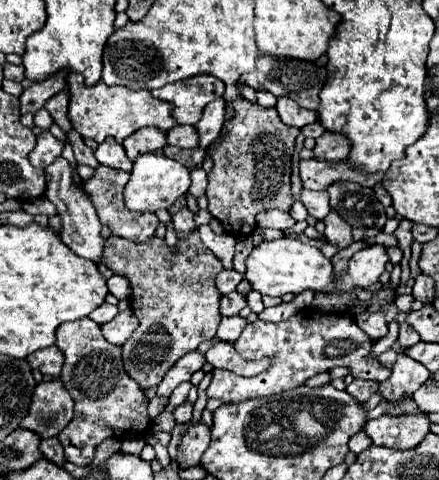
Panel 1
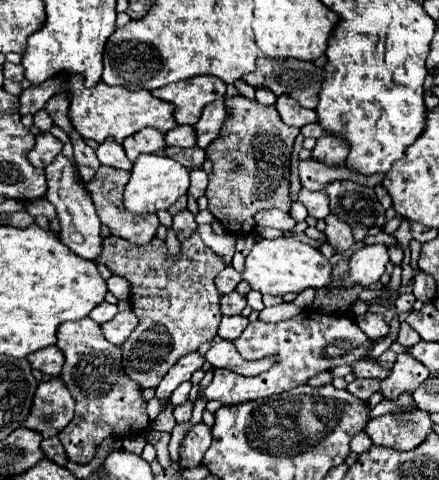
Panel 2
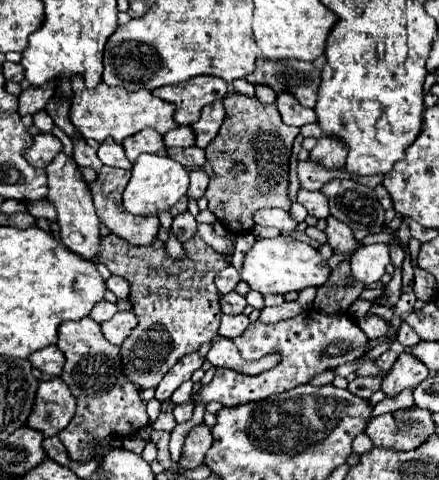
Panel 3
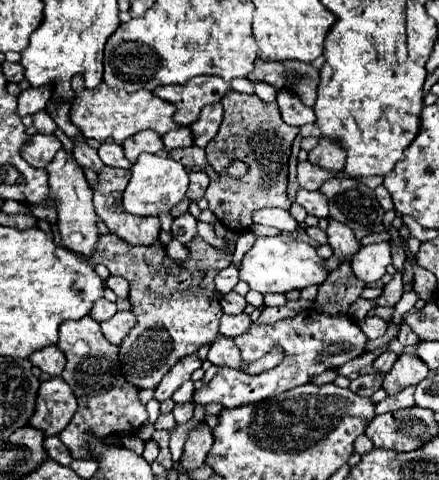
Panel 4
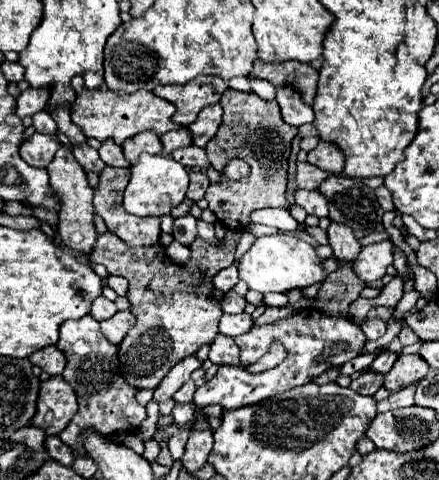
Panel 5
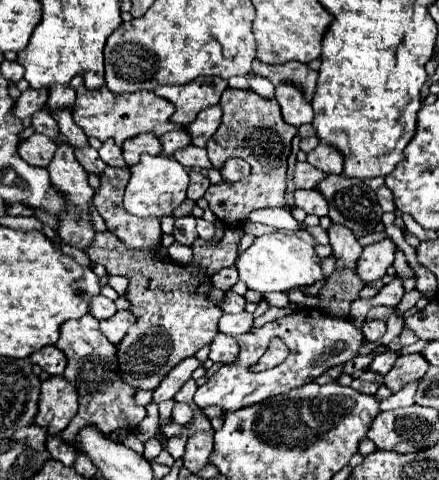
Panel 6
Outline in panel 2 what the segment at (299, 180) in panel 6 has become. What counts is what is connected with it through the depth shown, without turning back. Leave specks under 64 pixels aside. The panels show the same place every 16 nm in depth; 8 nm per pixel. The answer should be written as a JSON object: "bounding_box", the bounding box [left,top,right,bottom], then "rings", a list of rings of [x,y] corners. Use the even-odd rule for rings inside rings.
{"bounding_box":[298,160,382,190],"rings":[[[304,160],[300,162],[298,166],[298,174],[300,174],[300,182],[302,182],[302,188],[306,190],[322,190],[328,182],[332,180],[354,180],[354,182],[360,182],[364,186],[370,186],[374,188],[376,184],[382,182],[382,174],[376,174],[376,176],[362,176],[362,174],[356,174],[356,172],[348,172],[346,166],[340,166],[340,168],[328,168],[316,160]]]}

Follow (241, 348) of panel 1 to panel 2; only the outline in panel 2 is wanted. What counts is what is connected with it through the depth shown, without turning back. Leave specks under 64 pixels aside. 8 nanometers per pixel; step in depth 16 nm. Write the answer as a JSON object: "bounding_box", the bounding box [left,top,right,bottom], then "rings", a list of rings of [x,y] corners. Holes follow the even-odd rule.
{"bounding_box":[202,308,388,406],"rings":[[[314,308],[302,310],[298,316],[290,320],[282,320],[276,324],[264,324],[260,320],[252,322],[240,338],[234,340],[240,356],[244,360],[260,360],[262,356],[276,354],[278,362],[258,374],[258,376],[240,376],[232,370],[220,368],[214,372],[214,378],[208,388],[202,390],[202,396],[206,402],[218,400],[224,406],[234,406],[240,402],[250,402],[250,400],[260,400],[268,398],[286,390],[292,390],[300,384],[306,384],[312,376],[332,370],[342,364],[352,364],[354,374],[358,378],[386,378],[388,370],[382,370],[376,360],[366,360],[368,350],[370,350],[370,340],[368,336],[358,328],[354,318],[348,314],[322,314]]]}

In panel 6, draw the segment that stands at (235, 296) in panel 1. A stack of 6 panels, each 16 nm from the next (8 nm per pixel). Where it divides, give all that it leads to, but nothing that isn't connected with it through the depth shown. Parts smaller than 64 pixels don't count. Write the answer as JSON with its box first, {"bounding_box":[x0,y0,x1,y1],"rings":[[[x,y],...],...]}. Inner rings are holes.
{"bounding_box":[220,290,246,314],"rings":[[[228,290],[228,292],[224,294],[224,300],[220,302],[220,308],[222,308],[224,312],[232,312],[232,314],[236,314],[236,312],[242,312],[242,310],[244,310],[244,304],[246,304],[244,296],[234,294],[234,292]]]}

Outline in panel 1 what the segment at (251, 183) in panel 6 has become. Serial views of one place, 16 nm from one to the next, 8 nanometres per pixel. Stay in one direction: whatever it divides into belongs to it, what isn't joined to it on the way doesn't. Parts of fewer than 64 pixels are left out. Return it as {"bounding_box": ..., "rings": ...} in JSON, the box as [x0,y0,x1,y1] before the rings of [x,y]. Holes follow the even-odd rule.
{"bounding_box":[206,98,300,238],"rings":[[[246,98],[228,100],[226,106],[232,106],[234,116],[224,122],[222,136],[206,150],[214,162],[206,188],[208,210],[222,222],[228,234],[234,238],[246,238],[256,228],[254,216],[258,212],[270,208],[290,210],[290,158],[300,130],[286,126],[276,108],[264,108]]]}

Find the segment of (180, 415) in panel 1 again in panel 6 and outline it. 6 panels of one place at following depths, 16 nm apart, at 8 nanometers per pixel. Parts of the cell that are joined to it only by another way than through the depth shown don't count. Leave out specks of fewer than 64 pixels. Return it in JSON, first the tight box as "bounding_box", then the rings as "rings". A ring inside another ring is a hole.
{"bounding_box":[172,402,192,424],"rings":[[[176,402],[174,408],[172,408],[172,420],[178,422],[178,424],[186,424],[192,420],[192,408],[188,404],[182,404],[182,402]]]}

